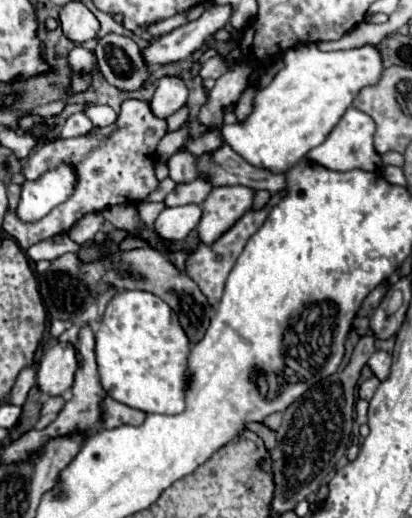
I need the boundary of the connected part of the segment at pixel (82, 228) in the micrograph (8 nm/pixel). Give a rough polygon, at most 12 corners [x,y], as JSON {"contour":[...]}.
{"contour":[[99,212],[87,214],[69,230],[69,238],[85,244],[103,226]]}

